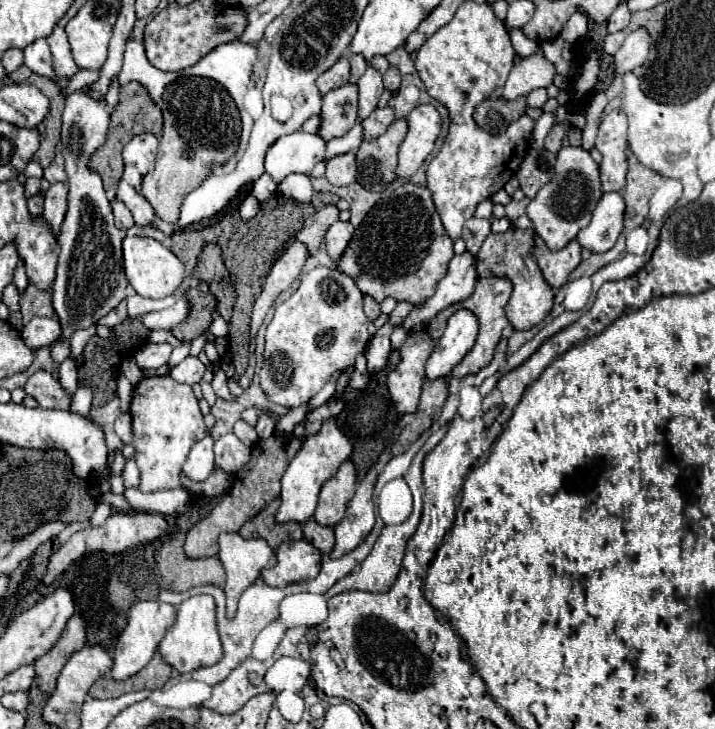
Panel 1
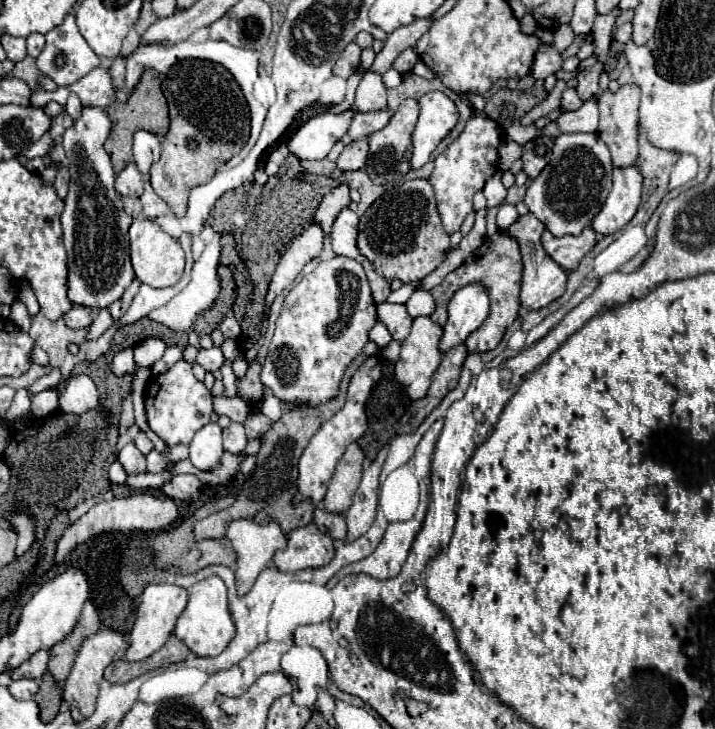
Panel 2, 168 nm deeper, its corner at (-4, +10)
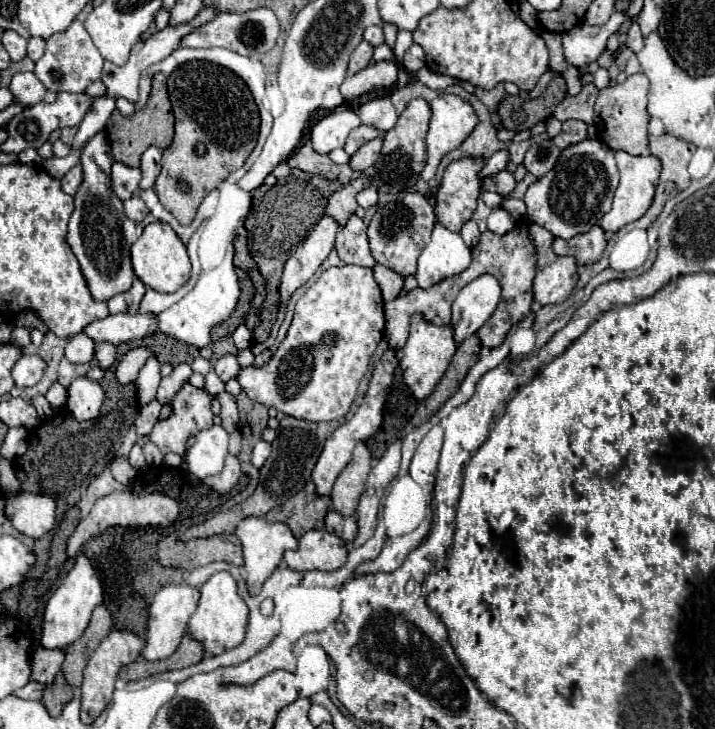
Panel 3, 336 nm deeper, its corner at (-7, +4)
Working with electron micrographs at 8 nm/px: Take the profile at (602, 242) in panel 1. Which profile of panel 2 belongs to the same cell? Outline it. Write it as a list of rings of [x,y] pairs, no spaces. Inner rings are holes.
[[[637,167],[613,169],[613,189],[593,219],[595,233],[615,235],[631,221],[641,201],[641,183],[643,177]]]

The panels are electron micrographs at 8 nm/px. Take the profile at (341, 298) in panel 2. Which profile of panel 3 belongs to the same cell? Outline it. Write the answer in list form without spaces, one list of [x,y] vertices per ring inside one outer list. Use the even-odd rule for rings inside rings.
[[[358,265],[330,267],[296,303],[288,335],[280,343],[272,359],[266,365],[262,365],[262,369],[244,367],[238,375],[238,383],[252,401],[262,403],[266,407],[274,407],[284,415],[306,421],[342,419],[348,413],[356,397],[356,389],[368,371],[378,341],[384,337],[384,323],[384,301],[380,295],[380,287],[372,275],[372,269]]]

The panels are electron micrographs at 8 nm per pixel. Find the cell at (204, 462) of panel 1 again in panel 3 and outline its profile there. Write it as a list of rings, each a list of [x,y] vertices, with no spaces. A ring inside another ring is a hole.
[[[212,425],[196,435],[196,443],[186,449],[186,463],[190,475],[206,479],[218,475],[224,469],[228,455],[228,433],[222,425]]]

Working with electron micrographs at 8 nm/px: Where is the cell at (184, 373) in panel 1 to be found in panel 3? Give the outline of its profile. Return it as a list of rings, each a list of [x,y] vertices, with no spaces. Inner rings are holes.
[[[224,355],[224,357],[220,357],[220,359],[214,363],[214,369],[216,369],[218,377],[220,377],[224,383],[226,383],[228,379],[236,379],[238,373],[242,371],[236,355]]]

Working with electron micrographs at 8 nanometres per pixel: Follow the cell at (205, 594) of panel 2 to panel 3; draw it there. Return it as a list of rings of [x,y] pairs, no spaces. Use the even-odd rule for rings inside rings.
[[[218,571],[202,585],[200,591],[202,591],[200,605],[188,623],[190,635],[194,635],[194,639],[198,639],[204,645],[204,651],[208,651],[212,655],[220,655],[220,653],[240,645],[246,635],[248,607],[246,607],[244,599],[238,595],[236,579],[228,571]]]

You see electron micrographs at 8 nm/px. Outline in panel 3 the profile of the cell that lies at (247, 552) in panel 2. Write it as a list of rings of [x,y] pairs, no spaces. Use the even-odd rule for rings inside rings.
[[[262,517],[242,519],[242,523],[236,527],[236,535],[238,535],[238,539],[242,541],[242,547],[244,547],[244,567],[246,567],[246,573],[248,573],[248,577],[246,577],[248,591],[250,591],[250,595],[258,595],[260,589],[262,589],[262,583],[280,565],[284,551],[298,547],[298,539],[294,537],[294,533],[290,531],[290,527],[286,523],[268,523]]]

